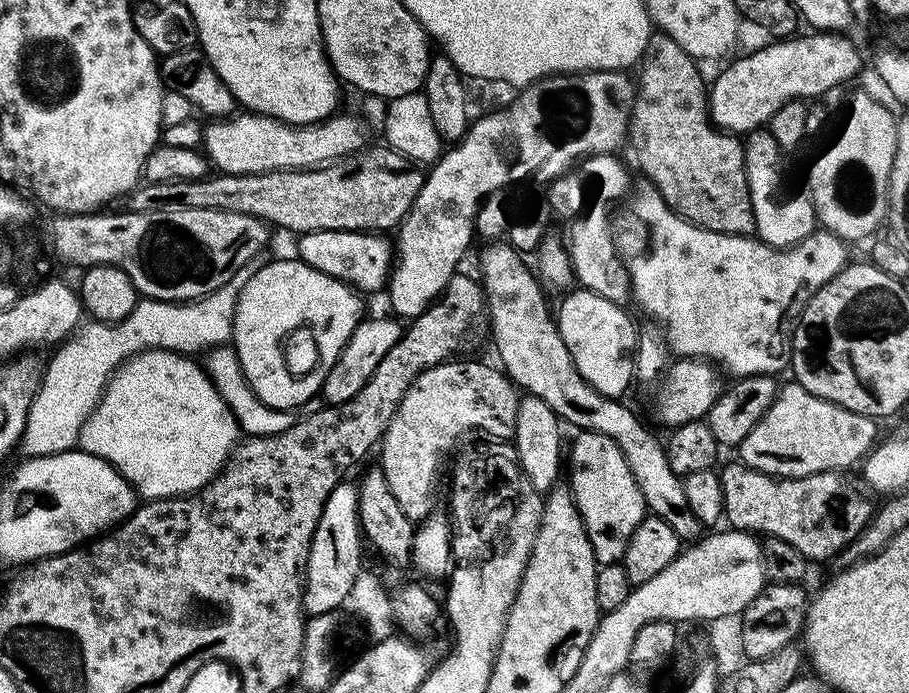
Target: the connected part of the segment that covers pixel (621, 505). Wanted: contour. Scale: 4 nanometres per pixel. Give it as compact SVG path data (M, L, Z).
M581 431L573 438L572 449L566 452L566 480L597 561L601 565L623 561L634 530L645 518L646 505L630 466L626 466L626 458L622 458L622 450L602 434Z

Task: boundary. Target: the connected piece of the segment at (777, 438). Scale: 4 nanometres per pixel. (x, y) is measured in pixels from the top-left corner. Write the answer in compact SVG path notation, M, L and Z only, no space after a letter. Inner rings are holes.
M789 382L781 387L776 394L776 400L766 410L766 414L746 434L744 441L738 445L739 459L753 468L755 472L765 472L767 476L796 480L800 476L813 476L819 472L835 472L845 470L852 463L863 461L873 447L876 436L875 419L859 416L857 412L846 410L829 400L810 394L800 384Z

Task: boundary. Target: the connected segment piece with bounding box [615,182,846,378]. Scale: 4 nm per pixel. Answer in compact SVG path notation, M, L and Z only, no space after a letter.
M640 182L640 185L631 189L630 195L627 197L626 204L632 207L632 212L636 216L632 216L624 224L620 236L615 241L616 251L624 265L628 269L628 282L630 285L630 296L636 304L648 316L653 316L658 323L664 327L663 339L666 341L667 347L676 351L675 355L680 358L699 358L705 362L711 362L713 365L725 368L729 372L729 377L739 378L742 376L766 376L769 374L780 374L785 371L786 356L780 352L772 352L772 343L776 340L776 335L780 332L780 323L784 320L784 315L788 312L788 307L796 300L796 295L803 290L807 284L811 286L819 286L830 282L830 278L834 278L840 271L846 267L846 259L844 260L845 241L834 233L827 230L817 230L809 234L804 240L800 240L790 248L772 248L765 244L759 238L752 236L727 236L721 232L708 232L705 228L697 228L695 224L685 220L683 216L679 216L674 212L670 205L662 198L662 194L650 183Z

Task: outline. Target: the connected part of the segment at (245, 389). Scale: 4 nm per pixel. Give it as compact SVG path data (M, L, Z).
M217 346L209 348L206 352L207 356L207 374L212 379L212 384L218 390L218 394L222 394L222 402L226 402L226 406L230 406L237 424L240 425L241 433L248 436L282 434L282 430L290 430L290 426L294 426L294 422L298 422L303 416L314 414L322 407L321 401L316 398L306 401L299 408L271 408L266 406L266 402L262 402L250 386L250 382L240 365L240 359L235 347Z

